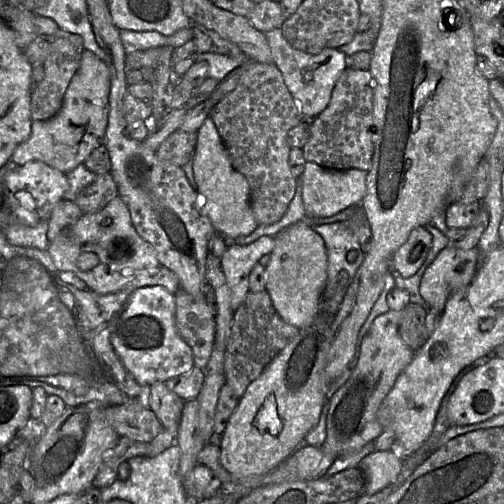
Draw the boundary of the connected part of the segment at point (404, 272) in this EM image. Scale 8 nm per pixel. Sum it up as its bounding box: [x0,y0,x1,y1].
[391,226,432,277]

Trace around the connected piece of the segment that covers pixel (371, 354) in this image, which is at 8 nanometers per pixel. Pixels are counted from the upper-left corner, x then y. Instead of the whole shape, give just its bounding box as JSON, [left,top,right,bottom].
[322,310,414,456]

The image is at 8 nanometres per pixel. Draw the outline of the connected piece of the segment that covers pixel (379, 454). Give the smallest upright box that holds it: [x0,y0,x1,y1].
[358,450,402,495]

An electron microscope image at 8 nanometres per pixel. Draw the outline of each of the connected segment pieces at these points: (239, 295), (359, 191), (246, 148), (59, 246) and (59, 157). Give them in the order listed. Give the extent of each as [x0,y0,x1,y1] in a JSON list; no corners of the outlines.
[[221,236,275,312],[299,161,367,218],[190,20,303,225],[46,197,161,295],[10,49,110,174]]

